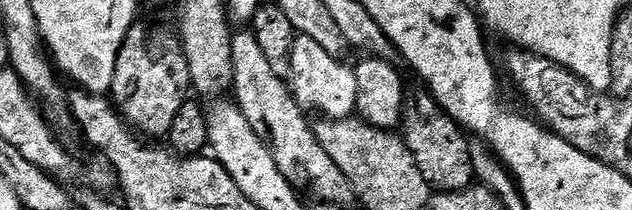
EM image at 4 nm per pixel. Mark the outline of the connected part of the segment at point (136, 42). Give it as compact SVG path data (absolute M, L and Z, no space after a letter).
M136 21L117 53L109 95L123 120L143 137L170 136L173 117L177 117L181 105L188 102L187 91L192 90L190 69L180 40L172 35Z

